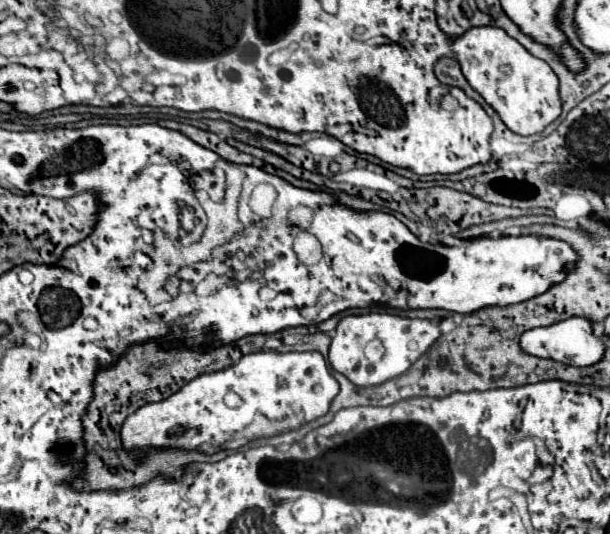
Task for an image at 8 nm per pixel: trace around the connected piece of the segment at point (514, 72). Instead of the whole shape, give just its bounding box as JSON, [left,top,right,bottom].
[459,35,561,135]

